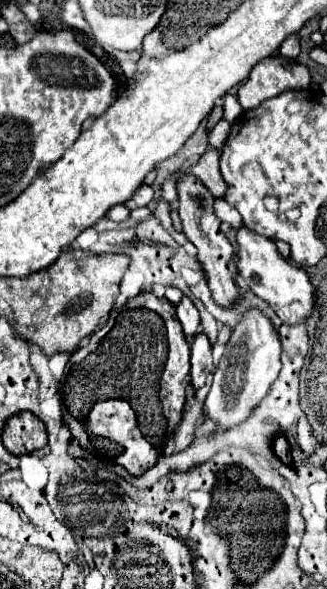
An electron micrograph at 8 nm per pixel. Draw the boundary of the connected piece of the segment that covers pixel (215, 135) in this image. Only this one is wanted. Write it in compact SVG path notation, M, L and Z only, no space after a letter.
M221 119L221 121L209 131L209 143L211 143L213 147L217 147L217 149L223 147L223 143L226 143L230 135L231 127L231 123L225 119Z

